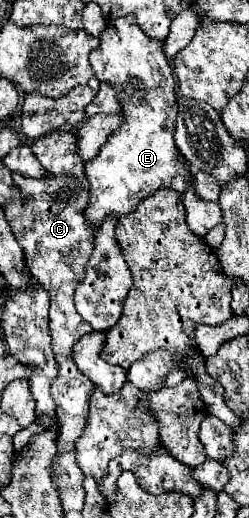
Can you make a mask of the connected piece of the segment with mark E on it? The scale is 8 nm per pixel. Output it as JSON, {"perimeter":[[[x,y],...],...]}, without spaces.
{"perimeter":[[[133,17],[109,21],[99,41],[101,45],[91,51],[89,63],[99,81],[107,81],[115,87],[125,121],[121,129],[107,139],[97,157],[85,163],[91,197],[85,213],[89,221],[97,225],[111,213],[133,213],[139,201],[159,189],[175,189],[181,193],[187,189],[189,181],[187,165],[175,159],[177,147],[173,143],[173,129],[177,117],[177,89],[173,69],[163,53],[163,43],[149,39]]]}

